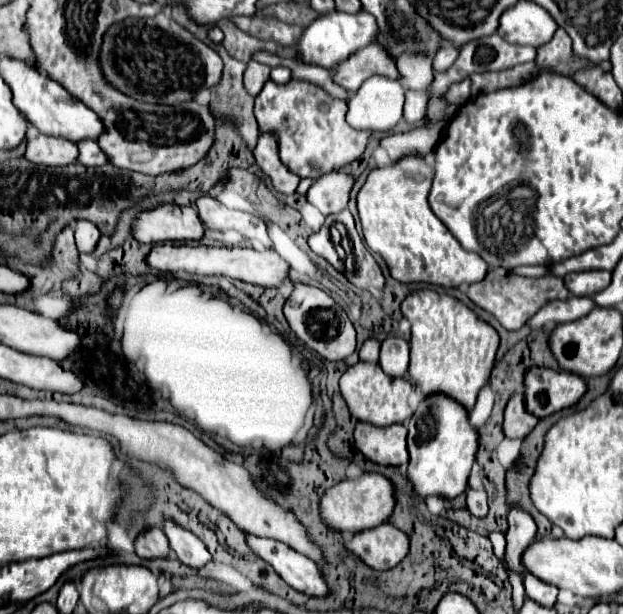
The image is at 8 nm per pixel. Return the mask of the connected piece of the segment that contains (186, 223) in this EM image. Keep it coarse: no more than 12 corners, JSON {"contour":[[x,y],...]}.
{"contour":[[163,203],[131,223],[139,243],[199,241],[197,209]]}

